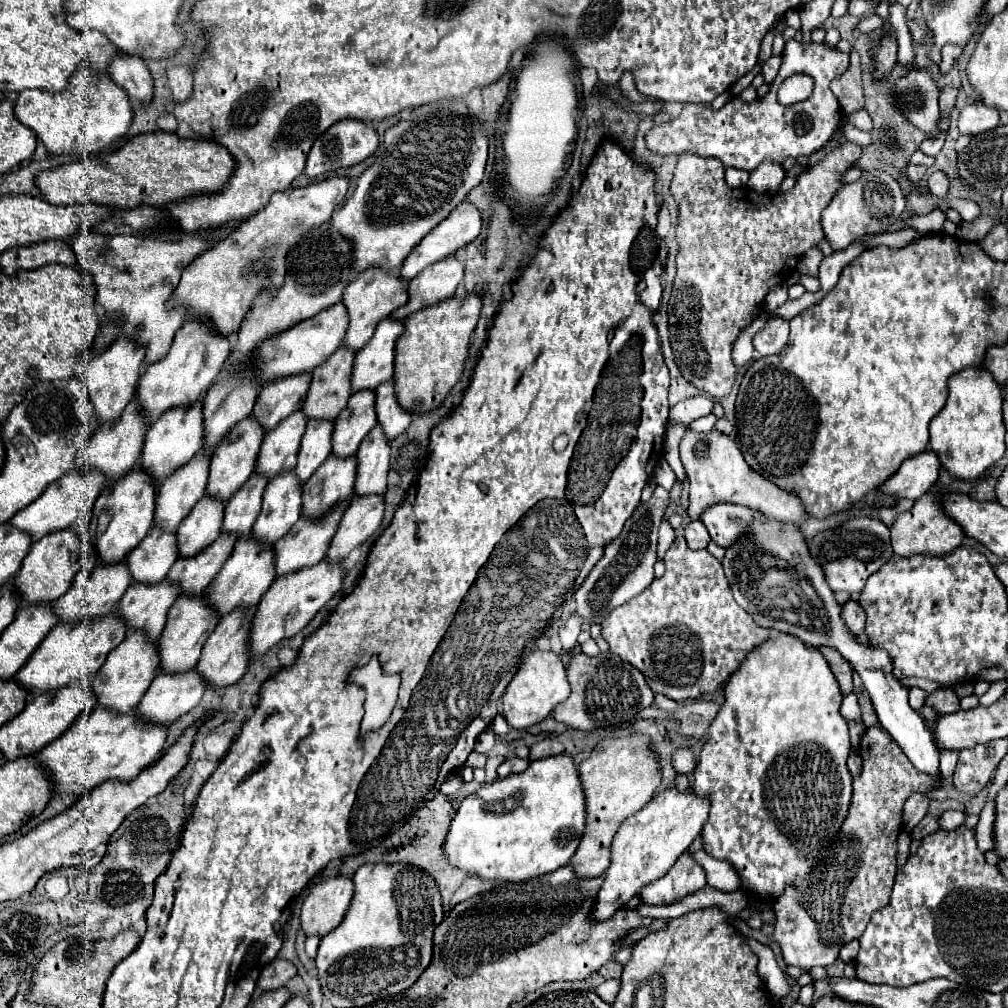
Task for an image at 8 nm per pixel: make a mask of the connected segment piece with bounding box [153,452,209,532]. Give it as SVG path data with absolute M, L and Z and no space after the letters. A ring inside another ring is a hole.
M195 454L189 464L181 466L161 488L155 498L153 526L163 532L175 532L181 520L193 510L193 506L205 496L205 480L209 476L209 460Z

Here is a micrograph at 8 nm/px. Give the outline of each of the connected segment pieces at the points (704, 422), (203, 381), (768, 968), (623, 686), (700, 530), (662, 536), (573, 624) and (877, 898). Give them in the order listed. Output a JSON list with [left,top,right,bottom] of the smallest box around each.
[[687,414,717,432],[135,320,231,422],[738,932,791,998],[553,654,655,730],[685,520,711,550],[657,518,675,560],[559,614,581,652],[773,726,943,972]]

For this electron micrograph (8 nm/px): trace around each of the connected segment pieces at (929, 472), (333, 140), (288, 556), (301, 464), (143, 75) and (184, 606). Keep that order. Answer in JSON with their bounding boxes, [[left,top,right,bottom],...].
[[875,450,939,500],[305,120,379,178],[273,516,341,576],[295,420,333,486],[109,54,153,108],[157,598,219,674]]

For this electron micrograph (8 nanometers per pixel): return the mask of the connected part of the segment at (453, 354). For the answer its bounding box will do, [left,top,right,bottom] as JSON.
[393,294,481,416]

